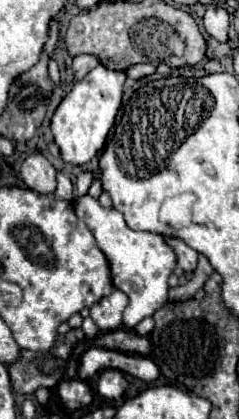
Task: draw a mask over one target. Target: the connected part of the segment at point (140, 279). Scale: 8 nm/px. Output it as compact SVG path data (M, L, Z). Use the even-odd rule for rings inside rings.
M84 195L74 201L76 215L86 223L90 233L94 235L98 247L104 251L104 255L110 261L112 267L112 281L122 289L130 303L124 309L124 325L136 327L144 317L154 315L162 305L168 301L168 277L172 269L176 267L176 255L166 245L162 235L146 233L146 231L132 231L126 223L120 211L106 209L98 203L98 199Z

